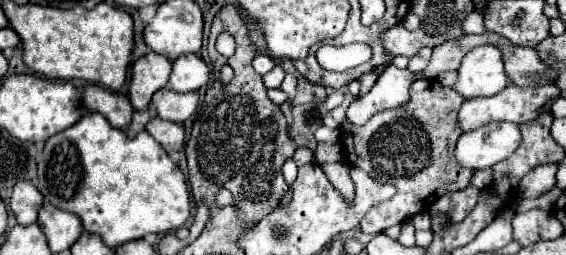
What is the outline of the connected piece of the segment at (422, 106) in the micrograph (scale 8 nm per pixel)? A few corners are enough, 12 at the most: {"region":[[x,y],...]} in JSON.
{"region":[[415,80],[407,108],[343,120],[343,158],[395,198],[371,236],[425,212],[473,176],[453,154],[463,98]]}

